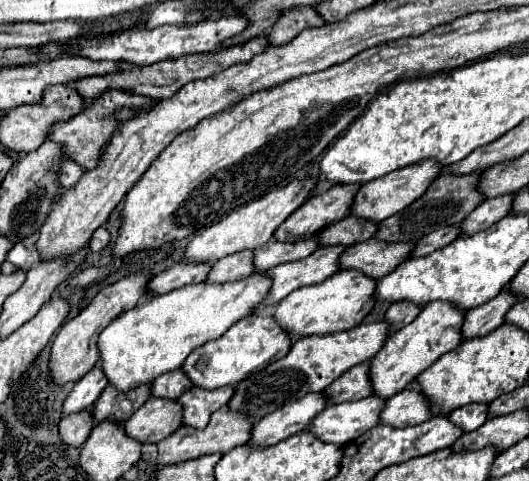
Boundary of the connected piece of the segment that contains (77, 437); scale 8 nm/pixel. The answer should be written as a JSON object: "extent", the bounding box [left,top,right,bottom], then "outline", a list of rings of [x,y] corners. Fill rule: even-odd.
{"extent":[59,409,93,447],"outline":[[[85,409],[81,413],[73,413],[61,419],[59,423],[59,439],[61,443],[69,445],[69,447],[81,447],[89,433],[91,433],[93,425],[91,425],[91,409]]]}

